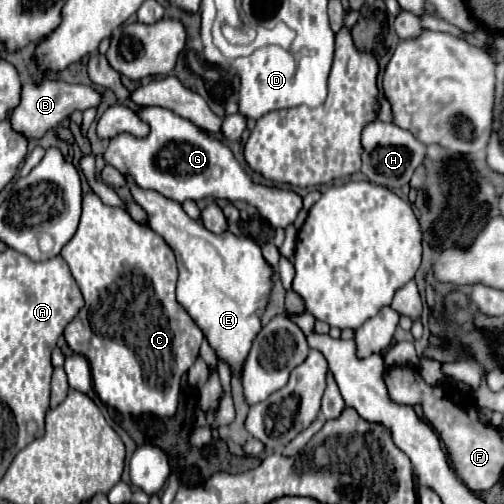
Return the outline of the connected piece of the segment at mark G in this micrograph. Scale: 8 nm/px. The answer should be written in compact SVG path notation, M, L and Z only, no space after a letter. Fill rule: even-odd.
M144 107L140 111L140 117L150 125L150 135L144 139L136 139L128 133L122 133L110 139L110 145L102 155L104 161L124 173L128 181L136 183L142 189L158 191L178 203L186 199L198 201L206 197L246 201L254 205L260 215L274 227L288 227L298 217L302 209L302 197L298 193L290 189L270 189L252 183L232 151L224 143L204 135L192 121L178 117L164 107Z

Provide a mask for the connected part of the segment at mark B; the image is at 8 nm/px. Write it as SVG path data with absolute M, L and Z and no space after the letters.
M30 79L22 87L22 103L12 111L10 123L12 123L12 129L18 131L20 135L26 135L26 139L40 139L62 119L70 117L72 111L76 109L84 111L88 107L98 107L98 105L100 105L100 93L96 93L92 87L68 85L64 81L52 81L52 79L44 79L36 85Z

